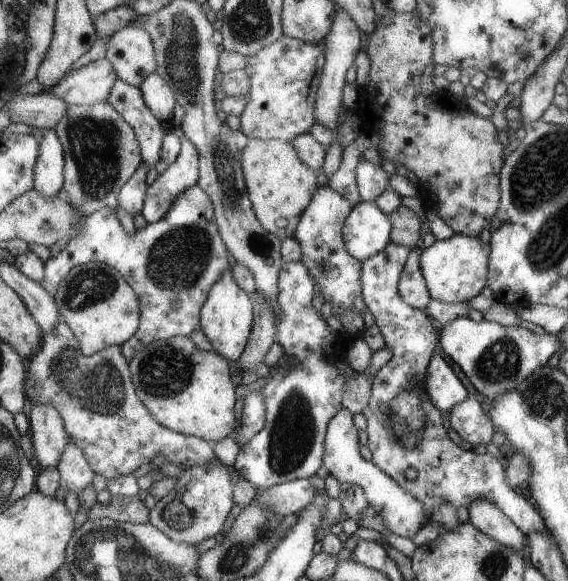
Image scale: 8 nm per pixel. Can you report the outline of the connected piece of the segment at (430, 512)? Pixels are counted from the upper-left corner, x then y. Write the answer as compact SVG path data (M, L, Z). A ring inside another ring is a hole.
M388 242L376 254L361 260L365 309L374 316L374 323L381 328L385 338L385 346L391 351L390 359L371 379L369 398L361 413L366 421L366 447L371 452L371 462L423 503L425 524L438 519L438 507L443 502L467 509L473 499L486 498L495 503L523 534L550 537L538 509L504 483L505 471L498 458L460 449L448 439L446 429L442 427L440 410L434 407L425 388L426 370L439 333L425 312L404 305L397 290L409 253L406 246Z

